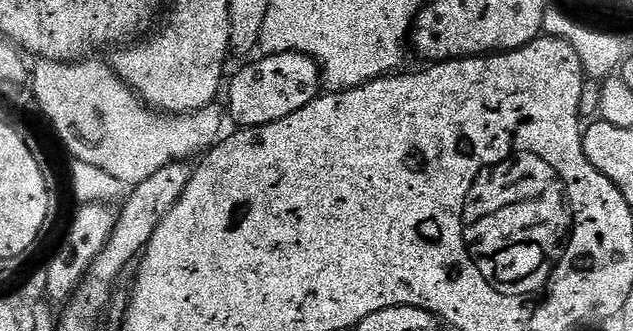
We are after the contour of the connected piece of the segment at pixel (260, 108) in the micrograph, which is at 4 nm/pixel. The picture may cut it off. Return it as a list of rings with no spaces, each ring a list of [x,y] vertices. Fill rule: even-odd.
[[[268,54],[259,57],[259,62],[254,62],[251,66],[246,66],[234,79],[229,79],[228,90],[230,86],[230,118],[238,128],[245,128],[247,126],[263,126],[264,124],[272,124],[276,120],[284,120],[284,116],[292,116],[292,112],[300,112],[300,108],[304,108],[309,102],[314,101],[320,94],[320,66],[314,59],[307,57],[306,54]]]

